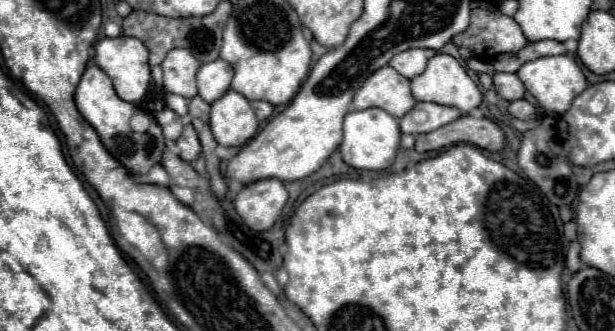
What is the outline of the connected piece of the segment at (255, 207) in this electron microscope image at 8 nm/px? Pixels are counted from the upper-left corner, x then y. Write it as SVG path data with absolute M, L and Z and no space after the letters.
M266 179L242 187L234 199L234 209L252 231L268 231L280 217L286 201L288 191L284 189L284 183Z

